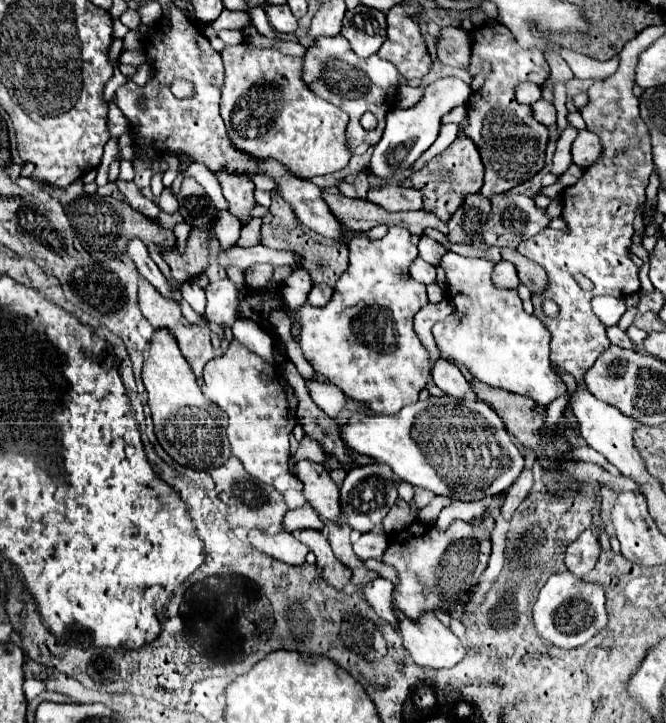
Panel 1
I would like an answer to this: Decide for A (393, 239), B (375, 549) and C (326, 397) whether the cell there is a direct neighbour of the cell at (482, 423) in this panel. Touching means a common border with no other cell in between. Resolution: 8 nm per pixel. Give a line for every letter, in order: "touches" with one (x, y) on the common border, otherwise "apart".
A: touches (398, 411)
B: apart
C: touches (339, 412)

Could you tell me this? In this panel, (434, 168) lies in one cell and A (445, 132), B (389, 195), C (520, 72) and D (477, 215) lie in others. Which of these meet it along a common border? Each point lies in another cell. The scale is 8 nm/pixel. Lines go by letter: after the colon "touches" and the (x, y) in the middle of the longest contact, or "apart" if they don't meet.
A: touches (439, 154)
B: touches (415, 189)
C: touches (479, 155)
D: touches (462, 205)

